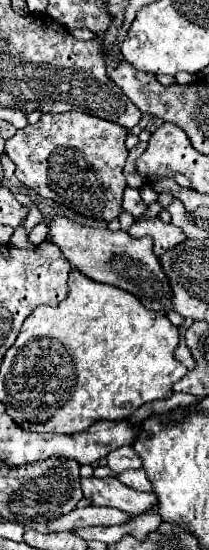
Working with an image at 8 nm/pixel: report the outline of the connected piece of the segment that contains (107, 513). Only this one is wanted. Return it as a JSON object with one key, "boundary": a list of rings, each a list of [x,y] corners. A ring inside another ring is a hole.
{"boundary":[[[85,507],[73,509],[69,515],[57,517],[49,523],[49,531],[71,531],[79,527],[93,527],[93,525],[119,525],[131,519],[131,515],[111,509],[111,507]]]}

